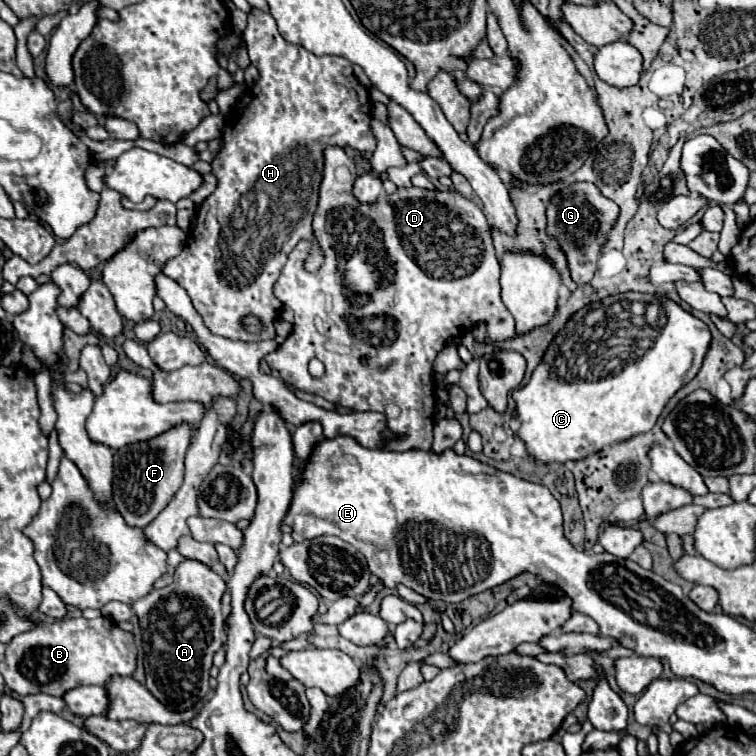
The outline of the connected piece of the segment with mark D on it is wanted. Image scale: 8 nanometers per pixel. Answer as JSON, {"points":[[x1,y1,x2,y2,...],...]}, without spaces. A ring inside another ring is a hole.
{"points":[[327,148,325,150,325,170,323,170,323,180,321,180,321,190,319,190,319,206,317,212,313,216,313,234,315,240,321,244,321,250,325,254,325,264,315,272,309,274,303,270,303,260,307,258,307,252,311,248,311,242,301,240,295,250,289,254,287,264,281,270,279,280,275,282,275,296,289,308,293,308,295,312,295,322,293,322,293,330,287,336,287,340,275,350,271,352,271,356,265,356,265,362,269,364,271,370,279,370,279,374,283,376,283,380,291,382,293,386,297,386,299,390,323,396,325,400,351,408,355,412,365,412,365,410,375,410,375,412,383,412,387,414,387,404,395,404,399,406,401,414,395,416,387,416,387,426,389,430,397,436,391,444,385,444,383,448,391,448,391,450,411,450,411,448,419,448,419,450,431,450,431,442,433,442,433,416,435,416,435,384,433,384,433,360,435,356,443,350,443,346,451,340,451,338,459,338,463,336,467,330,473,328,473,324,477,322,485,322,487,324,487,334,491,342,505,342,505,340,513,340,515,338,515,320,511,316,511,312,503,306,501,296,499,296,499,276,501,276,501,268,499,268,499,260,495,256,495,248,493,248,493,238,491,238,491,226,481,210,481,206,471,200,465,198,453,190,425,190,425,188,417,188,417,186,409,186,409,188,397,188,395,194,391,194,391,204,387,204,387,198,375,200,375,204,359,204,359,200,355,200,351,188,353,182,357,178,355,172,355,162,341,150,341,148],[311,358,319,358,325,364,325,376,323,378,311,378,307,372,307,364]]}

